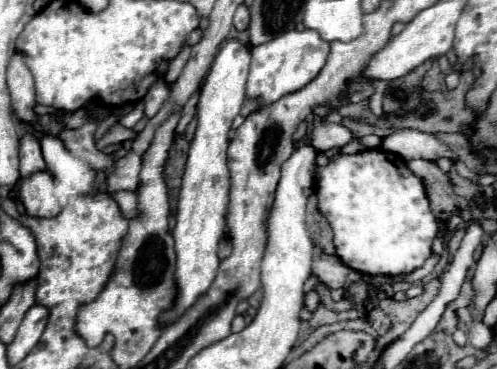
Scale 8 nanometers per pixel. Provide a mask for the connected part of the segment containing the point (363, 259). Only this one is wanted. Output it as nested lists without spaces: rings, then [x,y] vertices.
[[[328,150],[330,164],[318,168],[316,178],[316,194],[318,208],[328,218],[334,232],[336,256],[360,274],[384,274],[398,276],[402,272],[412,272],[420,268],[432,254],[432,240],[436,238],[438,222],[430,210],[426,190],[420,178],[416,178],[406,162],[384,150],[366,150],[354,156],[340,154],[338,150]]]

